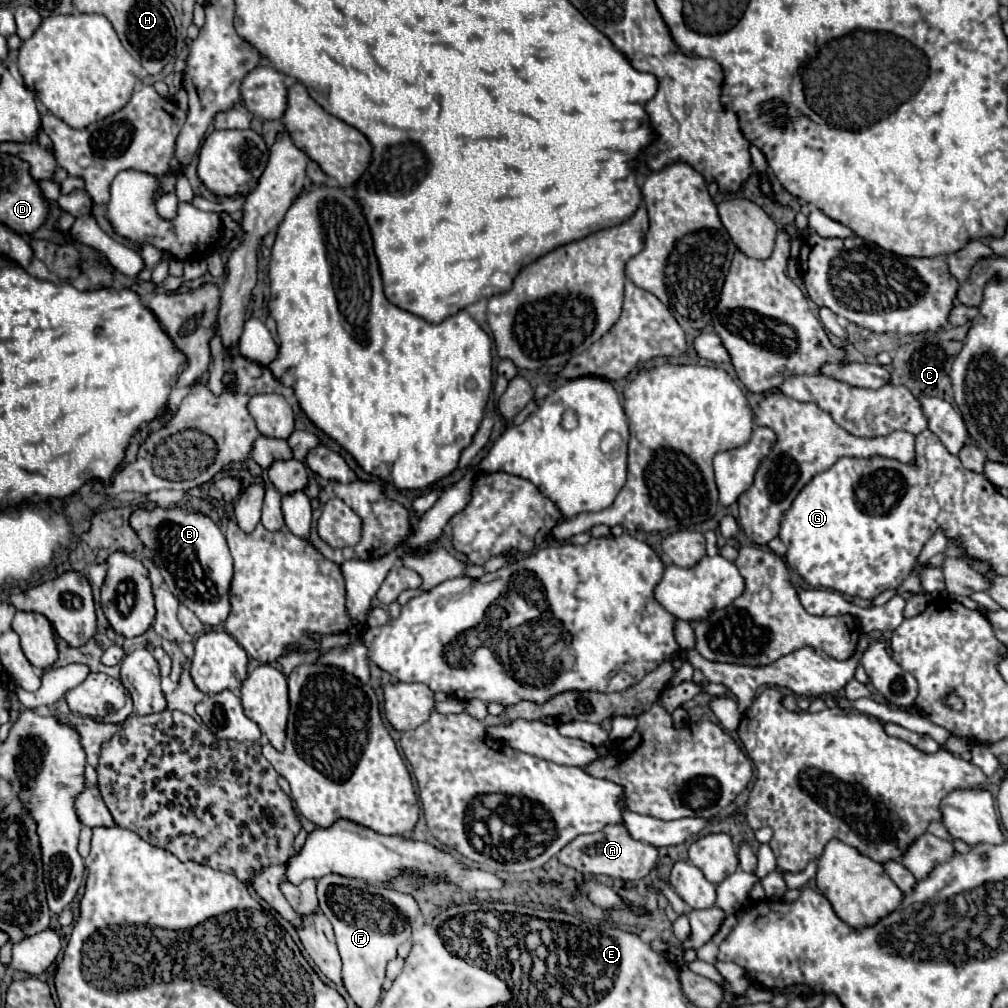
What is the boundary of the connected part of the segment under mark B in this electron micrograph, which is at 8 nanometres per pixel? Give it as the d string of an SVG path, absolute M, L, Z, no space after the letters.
M156 506L154 510L146 508L136 508L130 516L130 526L140 538L140 542L152 550L154 554L154 564L160 570L168 590L186 606L190 608L206 626L218 626L220 622L226 620L230 612L230 600L228 600L228 588L232 580L232 556L226 544L226 538L222 530L216 526L216 522L200 512L188 512L186 508L160 508Z

